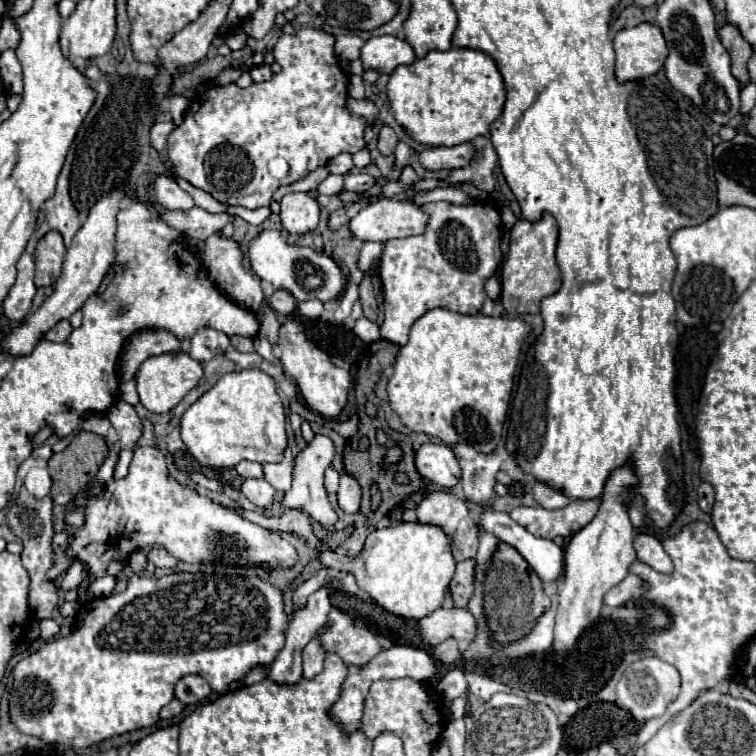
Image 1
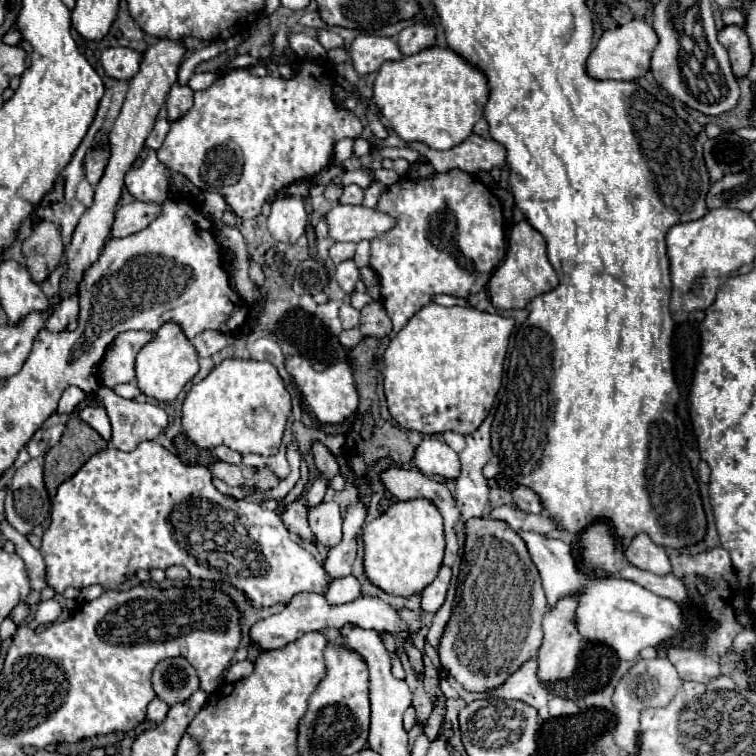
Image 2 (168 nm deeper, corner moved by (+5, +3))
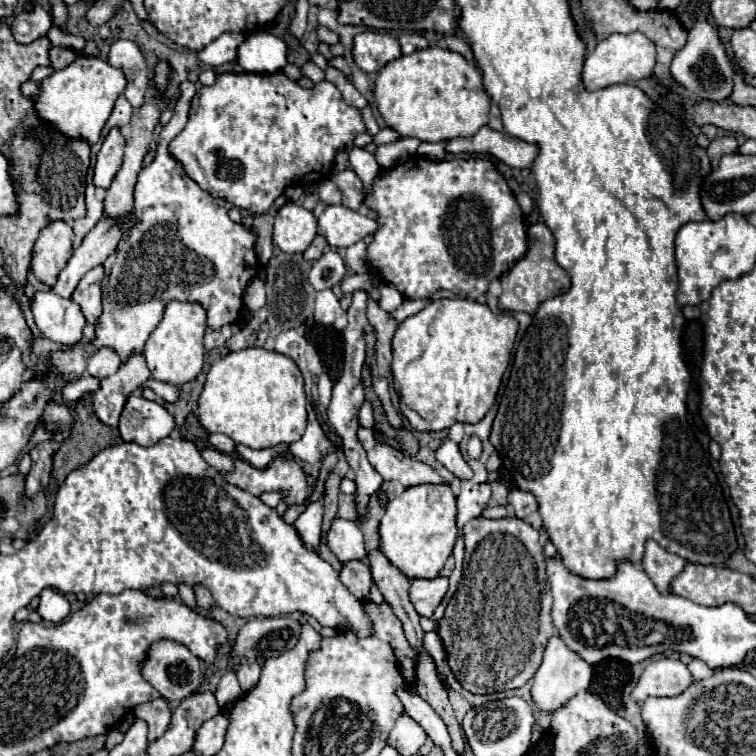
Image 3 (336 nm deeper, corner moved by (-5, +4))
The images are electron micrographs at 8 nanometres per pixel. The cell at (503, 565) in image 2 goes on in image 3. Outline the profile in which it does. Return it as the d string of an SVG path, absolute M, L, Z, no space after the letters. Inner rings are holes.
M475 517L471 519L471 523L467 523L463 527L463 537L465 537L465 553L471 553L471 567L465 575L471 575L469 579L469 587L467 589L457 589L453 599L447 603L445 613L441 617L441 621L437 623L437 633L443 641L445 647L445 655L447 655L447 663L455 675L455 679L461 683L461 687L469 693L477 693L477 695L487 695L487 693L497 693L497 691L507 691L507 689L517 689L523 687L539 669L539 663L543 659L543 647L547 645L547 639L555 633L553 621L551 621L551 589L549 589L549 581L547 581L547 573L545 573L545 555L543 555L543 547L539 543L539 531L533 529L529 523L525 523L523 519L517 517L503 517L503 519L485 519L485 517Z

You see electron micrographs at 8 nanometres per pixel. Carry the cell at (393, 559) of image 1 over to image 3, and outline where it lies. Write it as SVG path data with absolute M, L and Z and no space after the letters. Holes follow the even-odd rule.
M425 483L407 487L401 495L387 503L387 511L379 525L381 551L399 567L409 579L433 579L443 569L457 541L457 505L455 495L447 483Z

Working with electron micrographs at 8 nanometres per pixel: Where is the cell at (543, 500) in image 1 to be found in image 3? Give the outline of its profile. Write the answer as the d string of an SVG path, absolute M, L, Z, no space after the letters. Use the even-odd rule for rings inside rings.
M513 489L507 499L509 499L509 505L513 507L513 511L515 511L515 515L517 515L519 519L525 519L527 515L531 515L531 513L537 511L537 501L535 501L535 497L533 497L531 493L527 493L527 491Z

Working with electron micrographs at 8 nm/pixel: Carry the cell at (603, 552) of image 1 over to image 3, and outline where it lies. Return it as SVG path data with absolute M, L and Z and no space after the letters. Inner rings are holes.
M553 635L545 647L543 663L533 677L533 685L531 685L533 705L543 713L555 713L559 707L563 707L563 703L573 699L581 689L587 689L589 683L591 683L591 667L579 655L575 655L557 635Z

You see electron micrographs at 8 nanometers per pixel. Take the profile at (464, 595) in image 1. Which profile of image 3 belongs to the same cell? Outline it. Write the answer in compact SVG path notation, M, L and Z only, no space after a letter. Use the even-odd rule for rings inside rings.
M445 577L435 579L413 579L409 587L409 599L415 607L415 611L423 617L433 617L435 607L441 603L449 587L449 581Z

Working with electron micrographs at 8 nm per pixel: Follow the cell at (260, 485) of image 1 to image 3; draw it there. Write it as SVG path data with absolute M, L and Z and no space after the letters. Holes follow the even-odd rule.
M203 449L203 451L201 451L201 457L203 457L213 469L217 469L219 473L227 473L227 471L233 469L233 459L231 459L231 455L227 455L227 453L221 453L221 451L215 451L215 449Z

